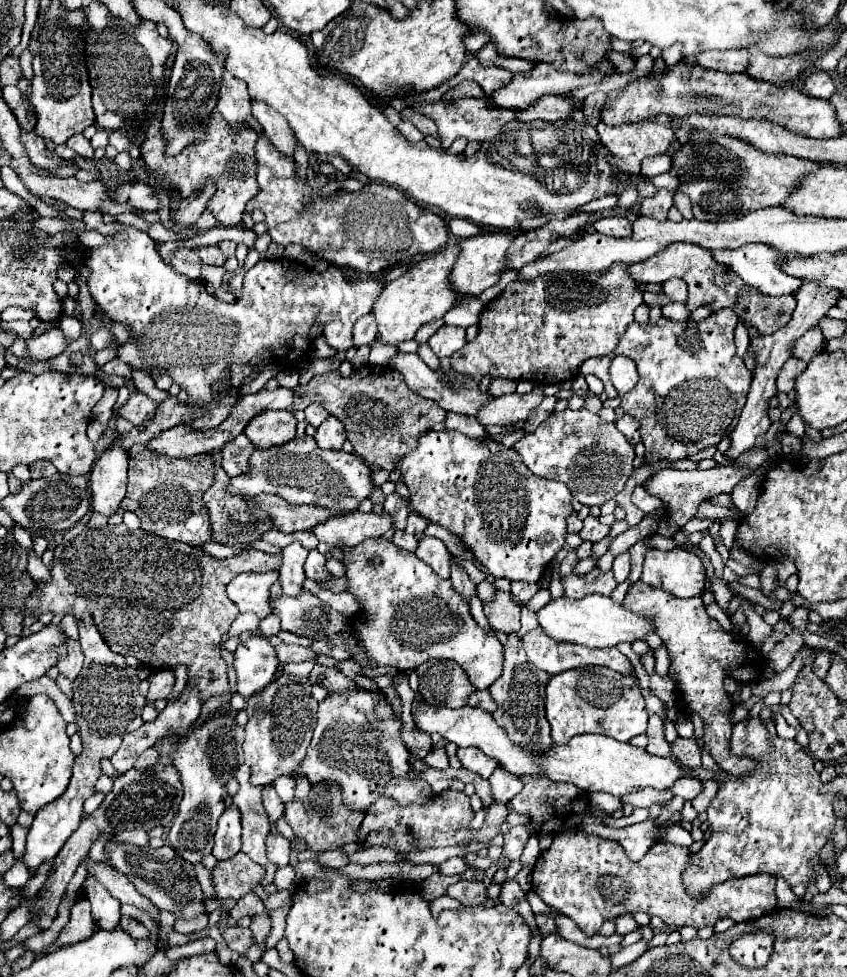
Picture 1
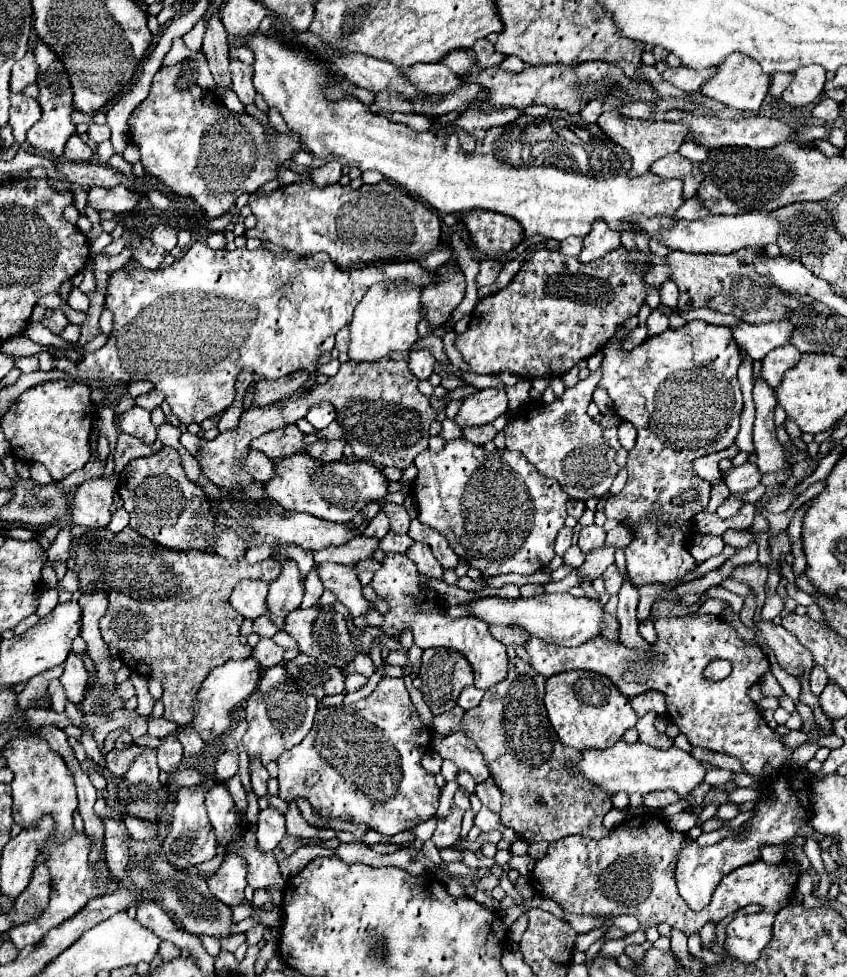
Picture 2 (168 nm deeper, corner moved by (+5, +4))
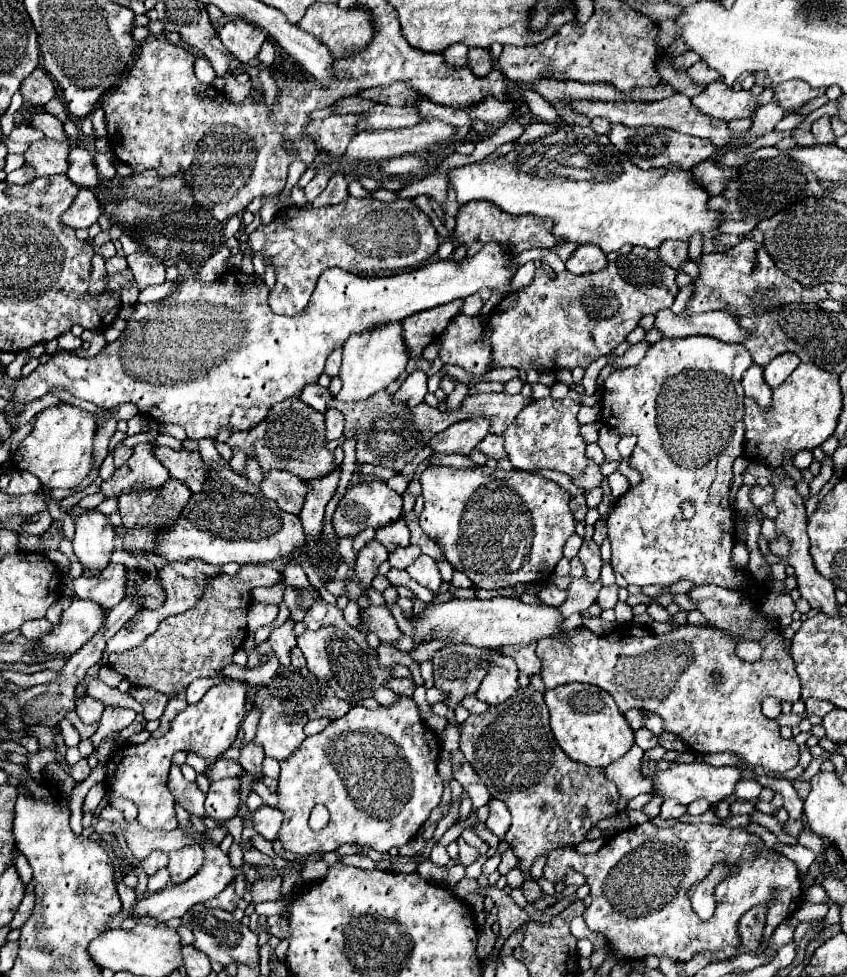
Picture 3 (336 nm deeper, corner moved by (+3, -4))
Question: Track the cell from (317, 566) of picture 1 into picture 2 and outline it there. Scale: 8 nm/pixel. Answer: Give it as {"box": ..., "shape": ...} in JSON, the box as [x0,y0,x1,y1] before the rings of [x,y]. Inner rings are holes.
{"box":[319,563,375,617],"shape":[[[319,563],[319,577],[323,587],[337,595],[353,617],[359,617],[371,609],[375,609],[361,593],[361,581],[355,573],[355,565],[337,565],[337,563]]]}

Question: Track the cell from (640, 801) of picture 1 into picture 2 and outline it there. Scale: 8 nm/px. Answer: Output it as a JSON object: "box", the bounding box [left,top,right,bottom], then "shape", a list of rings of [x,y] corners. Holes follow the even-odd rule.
{"box":[643,791,679,809],"shape":[[[653,791],[643,799],[645,799],[645,807],[649,809],[665,809],[671,803],[677,803],[679,795],[675,791]]]}

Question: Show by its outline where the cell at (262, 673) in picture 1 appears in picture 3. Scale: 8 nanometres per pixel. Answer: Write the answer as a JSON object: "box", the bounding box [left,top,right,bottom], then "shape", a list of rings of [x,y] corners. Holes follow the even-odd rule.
{"box":[107,679,247,829],"shape":[[[233,679],[229,683],[219,683],[211,687],[199,703],[187,705],[187,709],[181,711],[175,721],[171,721],[171,729],[163,737],[149,737],[141,745],[123,745],[121,749],[117,749],[107,763],[107,787],[137,805],[137,819],[147,829],[175,829],[177,817],[173,809],[173,795],[167,789],[167,771],[171,767],[171,755],[175,751],[195,751],[197,755],[211,759],[213,763],[235,741],[239,725],[245,719],[245,699],[247,685],[243,681]]]}

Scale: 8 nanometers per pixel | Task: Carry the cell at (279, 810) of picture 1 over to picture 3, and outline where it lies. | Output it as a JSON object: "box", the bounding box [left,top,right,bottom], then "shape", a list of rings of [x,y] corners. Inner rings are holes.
{"box":[241,743,263,779],"shape":[[[249,743],[241,749],[241,765],[247,773],[251,773],[253,777],[257,779],[263,779],[263,773],[261,773],[261,765],[263,765],[263,747],[255,745],[255,743]]]}

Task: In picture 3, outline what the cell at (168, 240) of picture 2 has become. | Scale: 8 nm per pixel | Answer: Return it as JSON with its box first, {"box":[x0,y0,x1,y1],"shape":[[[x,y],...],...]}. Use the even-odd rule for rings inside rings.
{"box":[127,251,165,289],"shape":[[[149,251],[135,253],[131,259],[127,259],[127,263],[129,263],[129,269],[135,275],[139,289],[143,289],[147,285],[159,285],[159,283],[165,281],[163,263],[155,255],[151,255]]]}

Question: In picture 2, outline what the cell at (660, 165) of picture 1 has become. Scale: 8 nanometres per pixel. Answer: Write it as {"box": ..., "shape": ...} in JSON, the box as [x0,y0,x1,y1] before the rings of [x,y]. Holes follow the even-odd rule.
{"box":[650,153,701,199],"shape":[[[679,153],[667,155],[663,159],[658,159],[653,163],[650,172],[664,178],[664,179],[682,179],[689,181],[689,189],[687,189],[687,199],[695,195],[697,187],[699,187],[699,177],[701,175],[701,165],[693,163],[685,157],[681,157]]]}

